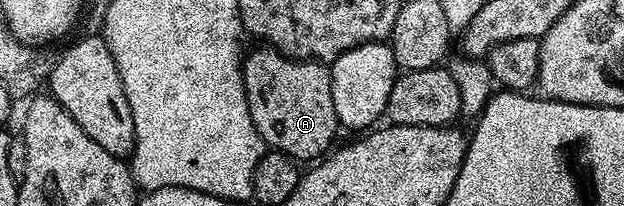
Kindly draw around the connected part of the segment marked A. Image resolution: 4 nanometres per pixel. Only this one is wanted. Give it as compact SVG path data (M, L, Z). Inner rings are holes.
M271 46L259 47L242 60L248 113L258 134L269 149L285 152L297 162L319 161L337 143L329 65L319 60L294 60Z

